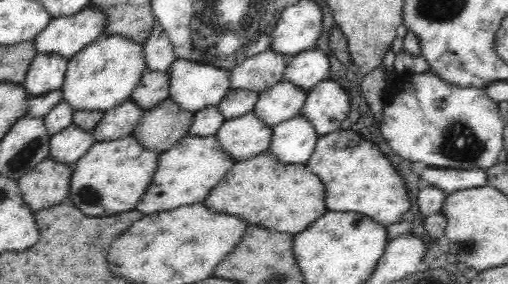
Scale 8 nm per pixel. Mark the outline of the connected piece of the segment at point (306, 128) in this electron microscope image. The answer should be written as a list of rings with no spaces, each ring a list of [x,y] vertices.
[[[300,115],[272,127],[267,152],[283,164],[304,164],[318,140],[312,123]]]

